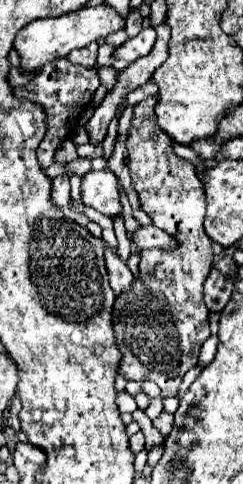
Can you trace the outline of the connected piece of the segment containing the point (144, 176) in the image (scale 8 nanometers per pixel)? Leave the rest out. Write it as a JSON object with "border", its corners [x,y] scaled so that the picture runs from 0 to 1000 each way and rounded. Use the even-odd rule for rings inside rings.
{"border":[[[609,200],[551,221],[543,262],[527,271],[527,345],[543,366],[543,386],[568,399],[584,432],[609,440],[626,461],[683,477],[700,490],[733,498],[724,514],[593,514],[576,523],[576,568],[543,581],[543,601],[527,610],[477,610],[469,626],[469,659],[461,680],[477,692],[477,709],[502,729],[502,746],[486,771],[527,787],[634,787],[675,820],[724,820],[733,795],[765,767],[782,767],[815,750],[815,729],[831,709],[864,696],[864,663],[856,638],[831,614],[831,589],[872,552],[872,502],[840,481],[840,382],[807,362],[807,345],[782,333],[741,329],[708,312],[708,287],[642,262],[642,233],[634,233],[642,200]]]}

